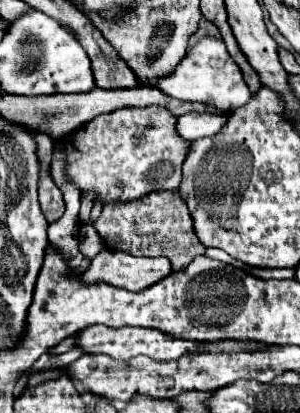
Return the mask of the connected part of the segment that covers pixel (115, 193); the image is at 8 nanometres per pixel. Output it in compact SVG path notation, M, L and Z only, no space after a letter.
M128 107L104 113L60 139L66 149L68 177L84 191L94 189L106 203L138 199L150 191L178 189L182 163L190 151L190 141L176 133L176 117L160 107Z

